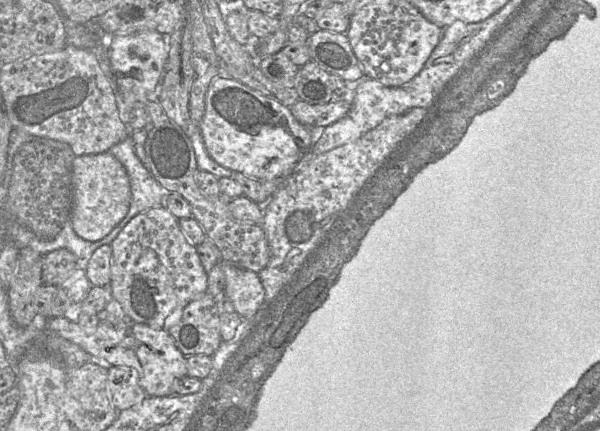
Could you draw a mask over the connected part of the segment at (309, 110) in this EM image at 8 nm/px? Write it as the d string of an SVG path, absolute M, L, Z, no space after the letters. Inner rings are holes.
M297 99L289 107L301 124L313 130L322 130L343 118L350 110L351 101L333 99L325 104L310 104Z

